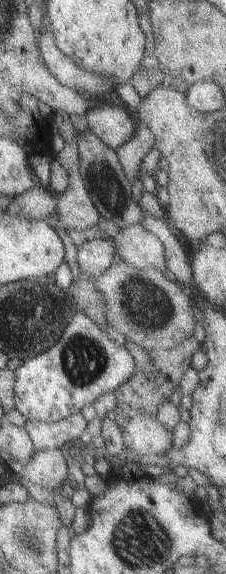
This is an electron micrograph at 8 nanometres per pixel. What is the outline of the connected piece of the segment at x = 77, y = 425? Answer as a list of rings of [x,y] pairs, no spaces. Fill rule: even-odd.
[[[73,413],[57,422],[46,423],[35,419],[26,420],[23,424],[25,432],[33,444],[35,451],[59,449],[75,440],[85,429],[86,421],[81,413]]]

